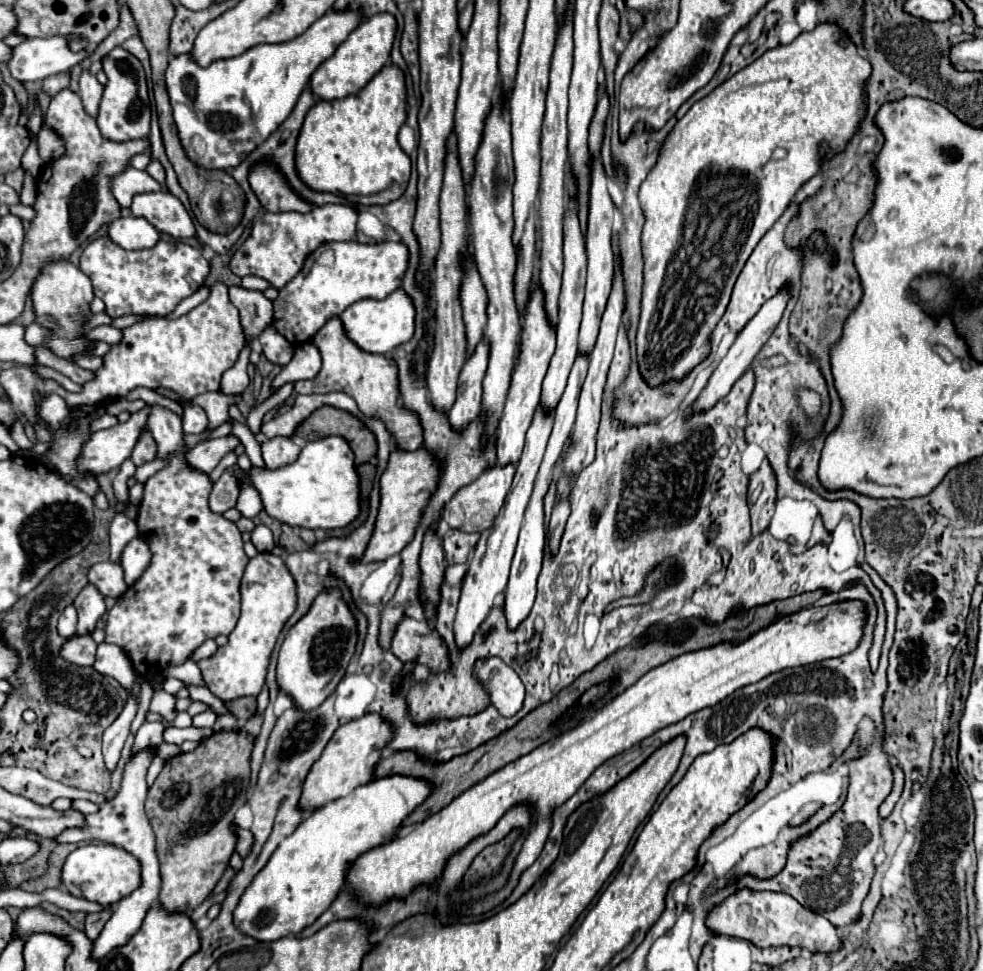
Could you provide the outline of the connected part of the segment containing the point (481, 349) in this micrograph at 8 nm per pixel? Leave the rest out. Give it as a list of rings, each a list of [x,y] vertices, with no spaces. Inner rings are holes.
[[[482,338],[476,344],[476,350],[472,354],[468,354],[468,358],[460,370],[456,402],[452,404],[452,408],[448,412],[450,424],[456,428],[466,426],[470,420],[474,420],[480,414],[482,380],[486,374],[488,356],[490,356],[490,342],[486,338]]]

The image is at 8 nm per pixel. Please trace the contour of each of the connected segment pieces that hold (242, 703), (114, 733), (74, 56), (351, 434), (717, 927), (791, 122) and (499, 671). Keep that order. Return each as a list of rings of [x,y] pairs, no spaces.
[[[254,696],[236,698],[236,700],[230,700],[226,706],[228,706],[228,710],[230,710],[240,722],[246,722],[246,720],[252,718],[254,712],[256,712],[256,698],[254,698]]]
[[[128,698],[128,704],[124,706],[124,710],[120,712],[120,716],[104,730],[104,746],[102,746],[102,754],[104,754],[104,762],[106,762],[106,770],[114,772],[116,764],[120,760],[120,752],[122,746],[128,738],[130,732],[130,724],[136,716],[138,704],[134,698]]]
[[[52,36],[52,38],[30,38],[14,48],[8,62],[10,74],[20,82],[36,82],[52,74],[60,74],[90,58],[92,52],[82,48],[72,52],[70,42],[80,36]]]
[[[322,406],[316,410],[308,420],[300,424],[296,436],[304,440],[320,440],[326,436],[346,438],[354,450],[356,466],[370,462],[378,452],[374,432],[360,418],[334,406]]]
[[[740,890],[734,896],[726,898],[720,906],[716,906],[708,914],[708,926],[718,936],[732,936],[732,938],[748,940],[758,948],[798,946],[802,950],[824,952],[824,954],[830,954],[842,948],[842,940],[836,934],[836,926],[832,922],[800,906],[788,894],[778,894],[778,892]]]
[[[824,22],[818,24],[810,32],[802,32],[796,36],[794,42],[788,46],[776,46],[768,52],[764,52],[758,60],[730,76],[726,82],[722,82],[714,92],[710,92],[706,98],[698,100],[684,118],[674,126],[670,136],[666,138],[658,162],[648,174],[648,178],[640,186],[640,206],[646,216],[646,224],[642,230],[642,252],[644,252],[644,290],[642,290],[642,314],[640,314],[640,326],[638,326],[638,364],[644,380],[650,386],[656,386],[670,378],[682,378],[686,372],[690,372],[704,356],[710,352],[708,336],[710,330],[716,326],[718,318],[722,316],[722,310],[726,310],[726,302],[730,300],[730,290],[746,264],[746,258],[752,254],[754,246],[760,242],[762,234],[782,216],[786,206],[792,202],[794,194],[800,190],[802,184],[806,184],[812,176],[816,176],[822,168],[822,156],[820,156],[820,144],[826,142],[830,146],[832,158],[846,148],[846,144],[852,140],[852,136],[858,132],[860,122],[866,114],[866,82],[872,74],[870,62],[858,54],[856,44],[848,38],[848,34],[836,24],[836,22]]]
[[[478,658],[472,674],[484,686],[492,706],[502,716],[514,716],[524,702],[524,684],[518,674],[500,658]]]

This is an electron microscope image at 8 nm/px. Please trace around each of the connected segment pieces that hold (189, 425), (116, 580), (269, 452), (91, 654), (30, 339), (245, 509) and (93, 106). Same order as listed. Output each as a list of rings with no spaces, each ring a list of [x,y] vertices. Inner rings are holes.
[[[188,406],[188,408],[184,408],[182,424],[184,424],[186,434],[200,434],[208,428],[206,412],[200,406]]]
[[[100,562],[94,564],[88,572],[88,582],[94,582],[98,586],[98,590],[102,590],[104,596],[112,596],[118,598],[126,592],[126,582],[124,582],[124,574],[122,574],[122,566],[116,562]]]
[[[278,436],[278,438],[272,438],[266,444],[262,444],[262,456],[270,470],[276,470],[276,468],[296,462],[298,454],[300,454],[300,446],[290,438]]]
[[[74,634],[66,638],[66,642],[60,646],[60,658],[74,666],[92,666],[96,658],[96,642],[92,640],[90,634],[86,636]]]
[[[30,324],[30,326],[26,328],[24,340],[26,340],[26,344],[30,344],[30,346],[40,346],[42,340],[44,340],[44,334],[46,334],[46,330],[44,330],[42,326],[38,326],[38,324]]]
[[[248,480],[242,482],[242,490],[240,490],[240,496],[238,496],[236,508],[238,508],[238,510],[242,512],[242,516],[246,516],[246,518],[258,516],[258,512],[264,508],[258,490],[256,490]]]
[[[84,72],[80,76],[80,98],[84,104],[84,110],[96,118],[98,116],[98,108],[100,108],[100,100],[102,100],[102,86],[98,84],[96,76],[92,76],[90,72]]]

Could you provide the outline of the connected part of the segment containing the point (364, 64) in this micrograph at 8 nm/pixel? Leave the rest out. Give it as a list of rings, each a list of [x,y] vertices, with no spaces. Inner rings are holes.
[[[380,12],[376,16],[366,18],[346,38],[346,42],[338,46],[334,56],[324,60],[318,66],[318,70],[312,74],[310,78],[312,92],[322,100],[336,100],[336,98],[344,98],[344,96],[360,92],[370,82],[370,78],[374,78],[382,70],[382,66],[390,60],[390,50],[396,38],[396,30],[398,30],[396,18],[388,12]]]

